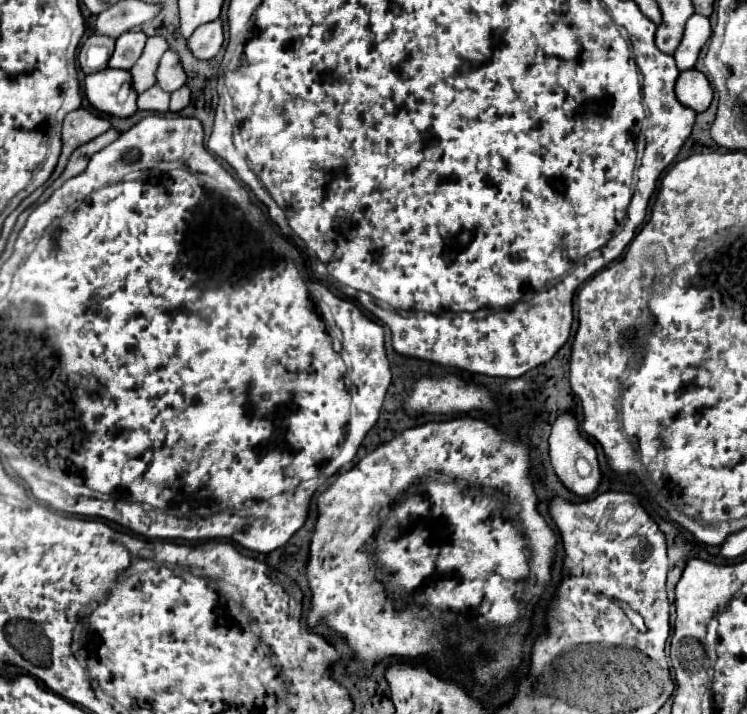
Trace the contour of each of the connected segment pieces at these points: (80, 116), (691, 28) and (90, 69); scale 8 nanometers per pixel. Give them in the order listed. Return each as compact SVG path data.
M75 109L71 113L67 113L65 121L63 121L63 151L61 151L61 163L57 165L57 175L61 171L61 167L65 165L65 159L71 157L71 153L89 143L91 139L95 139L97 135L105 133L111 129L111 121L95 111L89 109Z
M695 13L685 25L685 33L683 33L683 39L681 39L679 47L677 47L677 53L673 53L679 71L687 71L687 69L695 67L699 51L707 43L709 37L711 37L709 19Z
M91 34L78 52L80 70L85 75L105 69L114 51L115 39L104 35Z

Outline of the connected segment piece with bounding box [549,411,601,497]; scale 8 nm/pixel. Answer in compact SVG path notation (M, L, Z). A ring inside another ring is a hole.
M573 411L561 413L559 419L553 423L553 431L551 431L551 437L549 437L549 447L551 447L551 449L549 449L549 455L551 455L553 469L555 469L557 477L563 481L563 485L565 485L569 491L573 491L573 493L577 493L577 495L581 495L581 497L591 495L591 493L597 489L599 477L601 477L601 473L599 473L599 461L597 461L597 451L595 451L595 447L579 433L579 421L577 421L577 417L575 417ZM577 457L585 457L585 459L589 461L591 473L589 473L587 477L581 477L581 475L577 473L577 469L575 469Z

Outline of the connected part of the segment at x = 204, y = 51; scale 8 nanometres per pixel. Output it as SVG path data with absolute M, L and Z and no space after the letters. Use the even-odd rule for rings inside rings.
M209 21L193 31L189 37L189 49L197 59L213 59L223 45L223 21Z

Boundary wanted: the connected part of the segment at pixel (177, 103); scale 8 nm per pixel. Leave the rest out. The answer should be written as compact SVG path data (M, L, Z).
M185 85L185 87L171 93L171 107L169 109L171 111L181 111L183 107L189 105L189 101L191 101L191 89Z

